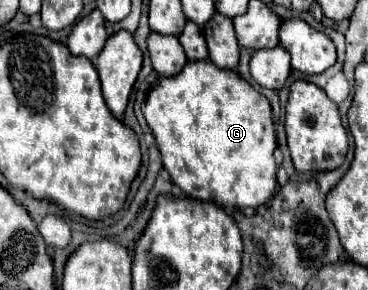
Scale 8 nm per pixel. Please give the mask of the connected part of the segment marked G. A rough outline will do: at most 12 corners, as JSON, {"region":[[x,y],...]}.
{"region":[[209,60],[143,114],[189,198],[259,208],[277,186],[271,104]]}

